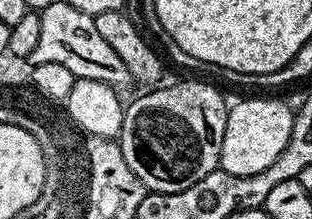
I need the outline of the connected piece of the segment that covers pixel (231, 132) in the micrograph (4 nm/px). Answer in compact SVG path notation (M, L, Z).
M251 95L248 101L239 101L230 106L225 123L225 135L221 143L219 168L229 171L229 175L257 175L257 171L265 171L285 151L289 143L289 135L293 131L295 113L283 101L274 101L271 95Z

